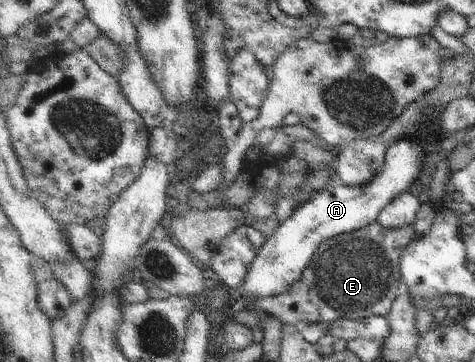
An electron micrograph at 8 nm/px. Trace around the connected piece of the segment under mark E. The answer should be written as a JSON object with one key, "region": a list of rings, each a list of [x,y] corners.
{"region":[[[376,222],[362,230],[325,240],[306,268],[305,274],[287,293],[258,299],[255,309],[282,319],[286,325],[299,327],[313,322],[331,324],[342,319],[360,320],[372,315],[390,316],[394,303],[405,291],[402,257],[413,242],[414,232],[414,225],[392,230]]]}

